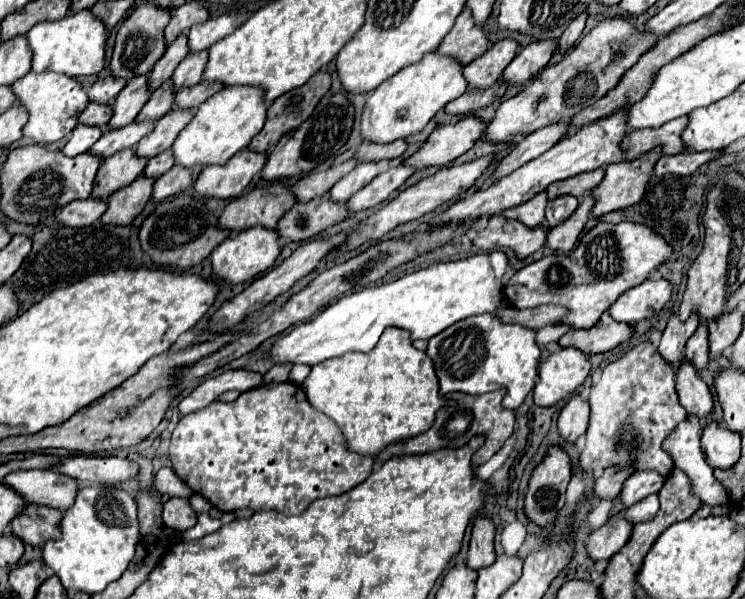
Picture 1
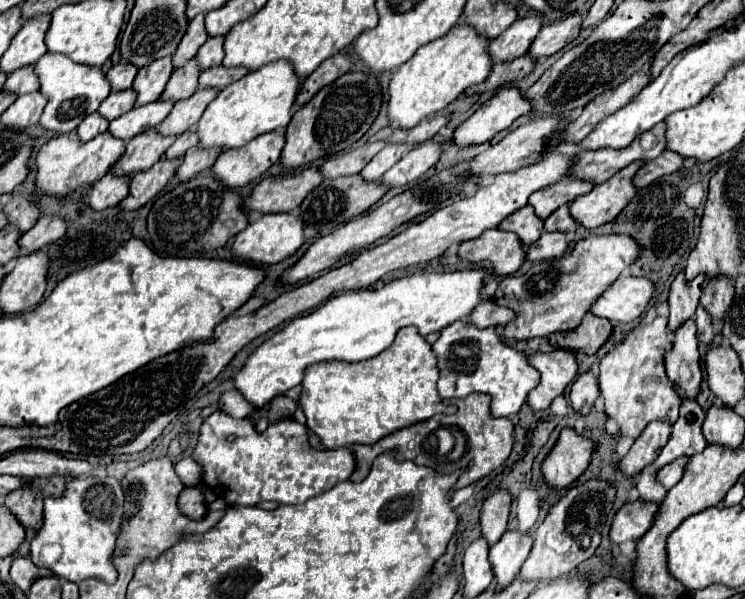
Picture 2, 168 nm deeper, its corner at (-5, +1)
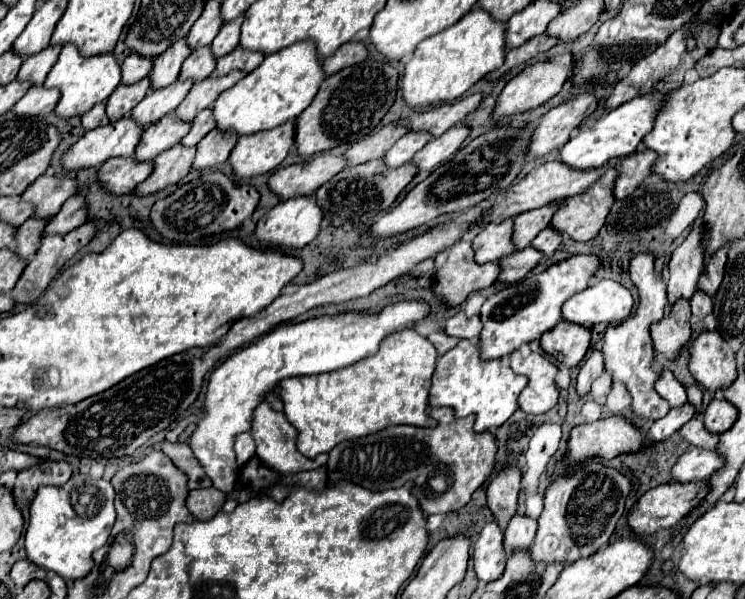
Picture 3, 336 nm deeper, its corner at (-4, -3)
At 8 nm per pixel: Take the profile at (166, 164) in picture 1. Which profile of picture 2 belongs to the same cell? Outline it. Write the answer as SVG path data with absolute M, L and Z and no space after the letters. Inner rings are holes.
M190 129L190 131L182 133L180 137L176 137L176 141L166 149L164 157L166 157L166 159L170 159L170 161L174 161L174 159L182 159L182 157L184 157L184 153L190 149L190 145L194 147L196 143L198 143L196 131L194 131L194 129Z

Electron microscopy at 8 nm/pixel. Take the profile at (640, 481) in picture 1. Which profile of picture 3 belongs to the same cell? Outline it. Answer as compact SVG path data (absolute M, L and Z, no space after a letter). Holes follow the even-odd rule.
M691 447L683 457L673 467L671 479L673 481L701 481L711 477L715 471L719 471L725 465L725 459L717 451L701 449L701 447Z

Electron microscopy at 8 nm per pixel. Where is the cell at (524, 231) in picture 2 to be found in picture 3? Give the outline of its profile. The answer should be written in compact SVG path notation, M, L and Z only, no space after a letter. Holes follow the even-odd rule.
M505 219L503 223L489 223L473 237L473 251L477 263L499 261L515 251L511 243L513 235L513 219Z

